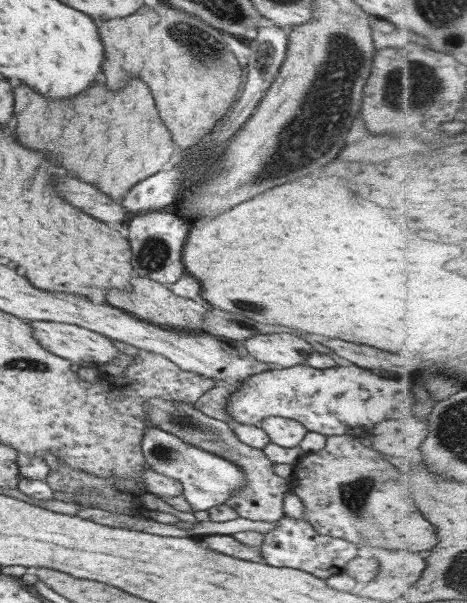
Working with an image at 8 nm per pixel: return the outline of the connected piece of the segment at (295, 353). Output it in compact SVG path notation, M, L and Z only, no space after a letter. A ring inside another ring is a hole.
M263 332L242 342L256 360L276 368L300 365L315 351L306 340L290 333Z

